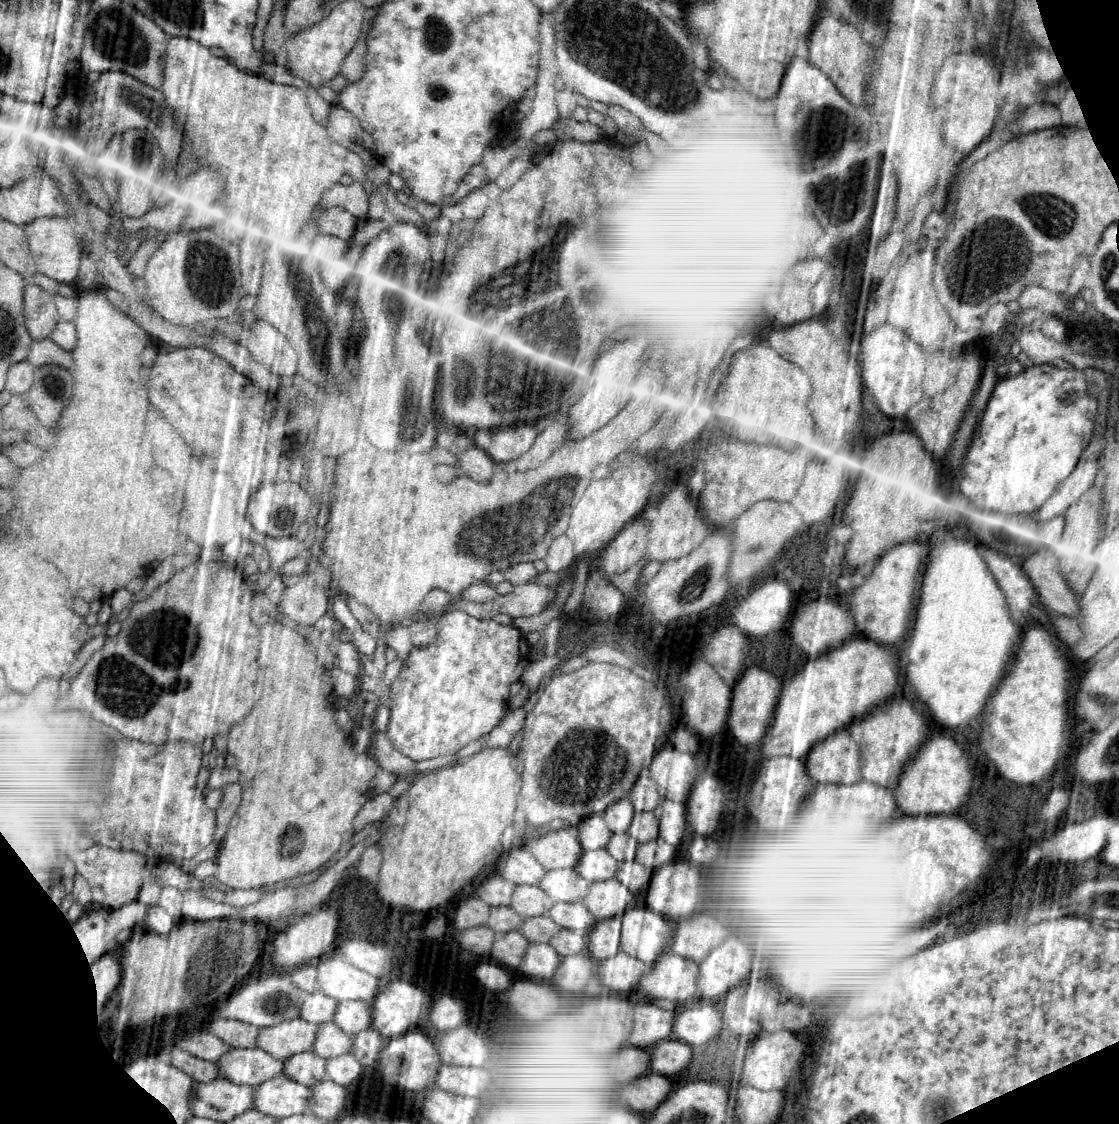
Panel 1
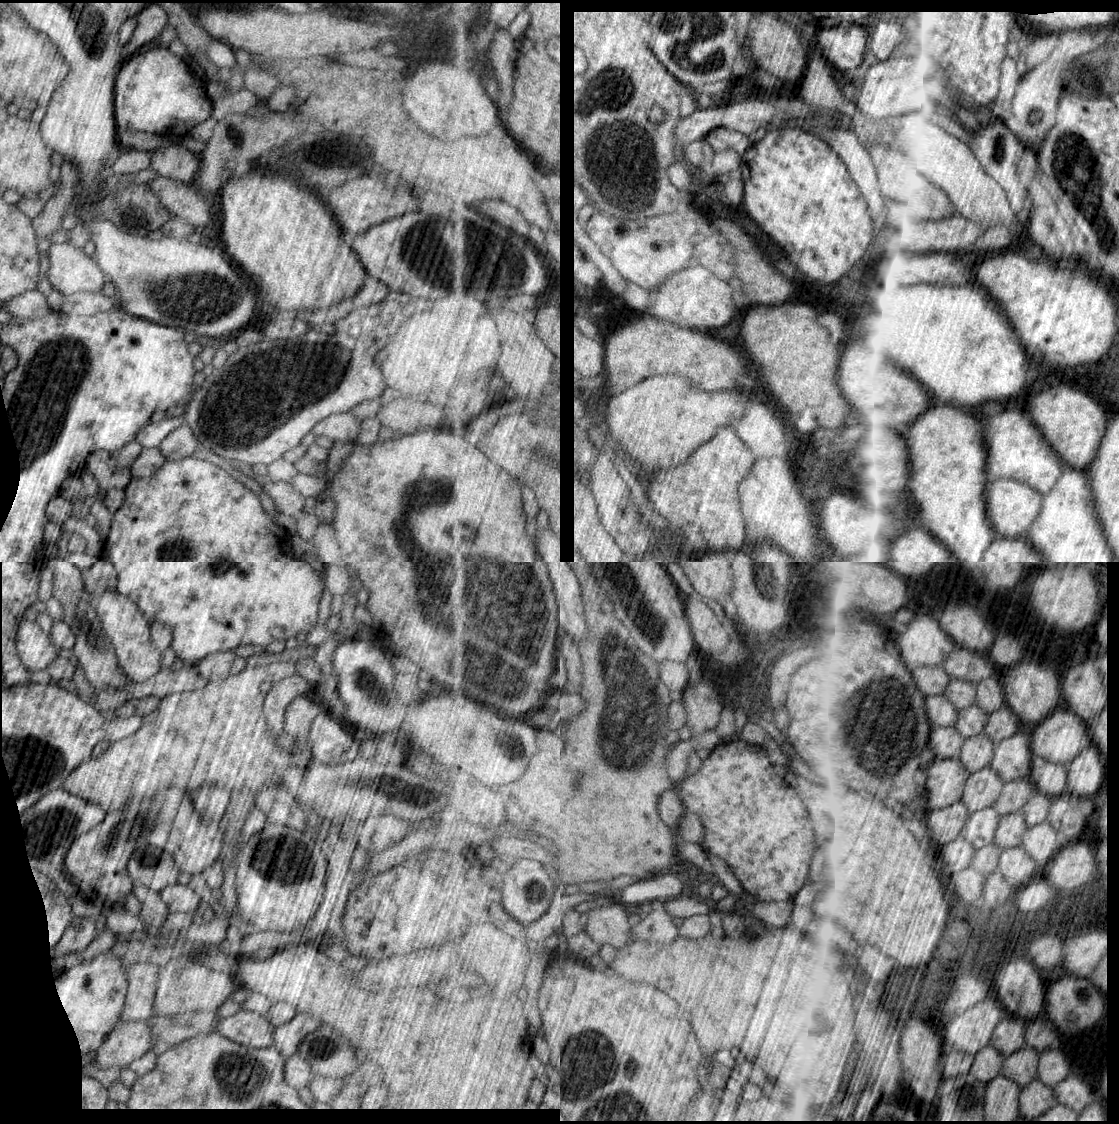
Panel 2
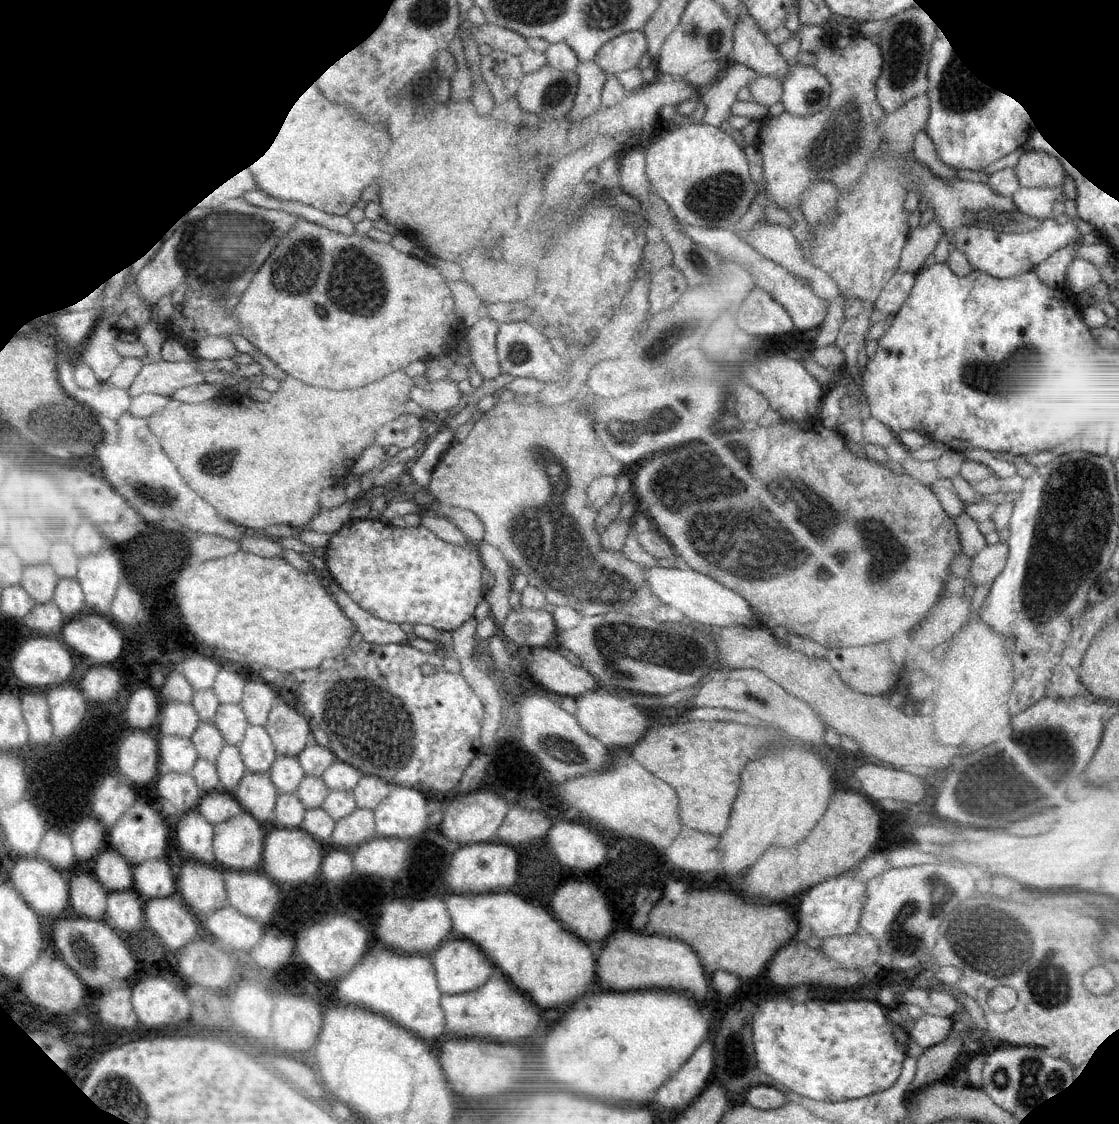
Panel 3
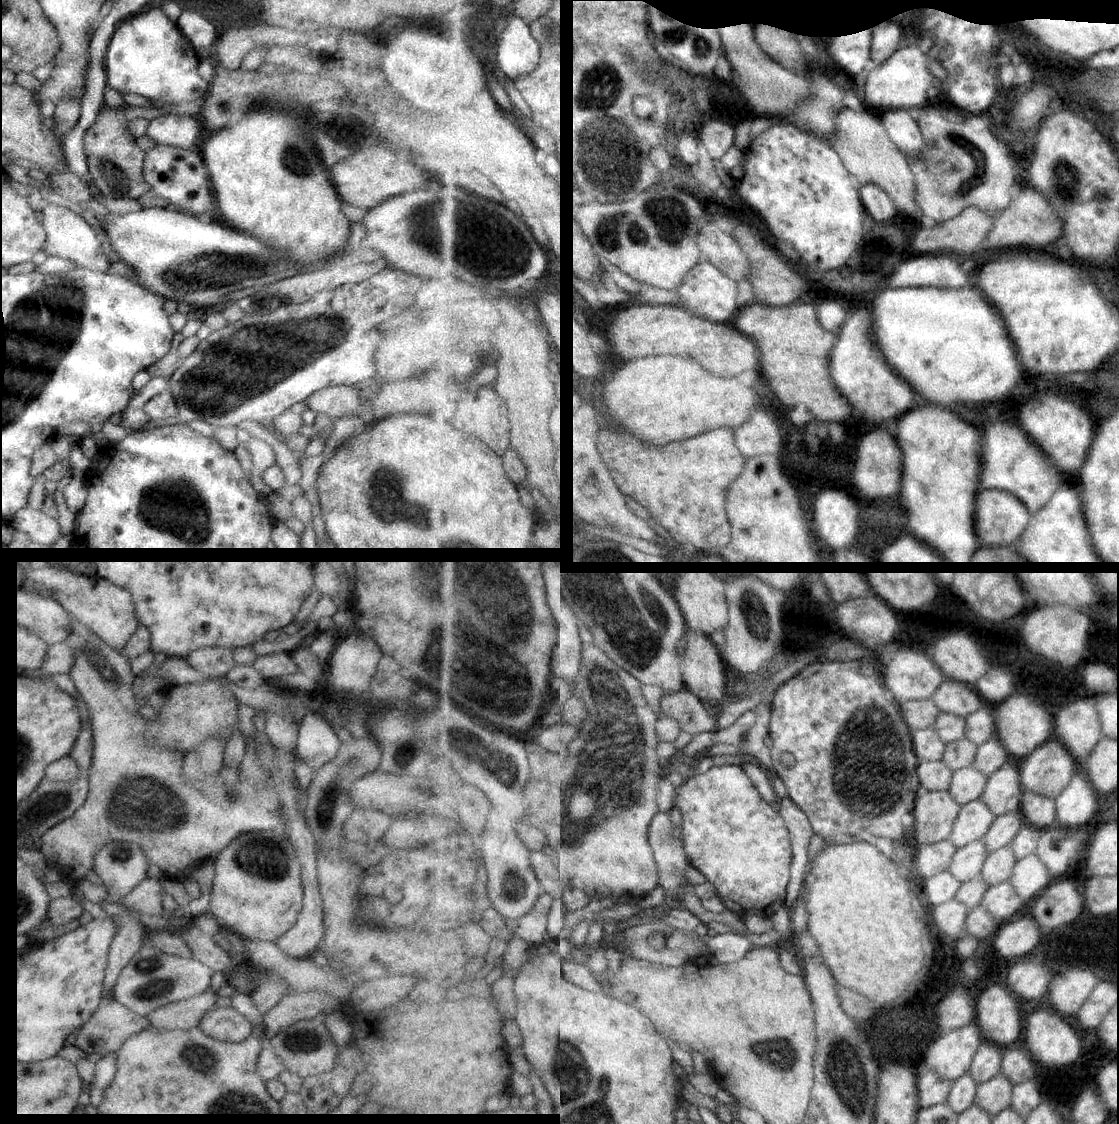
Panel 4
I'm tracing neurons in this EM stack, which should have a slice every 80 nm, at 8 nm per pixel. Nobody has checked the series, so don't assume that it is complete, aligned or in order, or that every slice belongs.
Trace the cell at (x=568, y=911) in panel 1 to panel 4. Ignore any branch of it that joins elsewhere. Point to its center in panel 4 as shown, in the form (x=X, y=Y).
(x=1006, y=828)

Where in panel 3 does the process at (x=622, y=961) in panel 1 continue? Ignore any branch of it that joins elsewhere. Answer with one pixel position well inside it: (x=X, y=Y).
(x=192, y=833)

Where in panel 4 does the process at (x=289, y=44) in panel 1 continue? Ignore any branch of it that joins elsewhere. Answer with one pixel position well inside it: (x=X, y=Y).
(x=107, y=610)

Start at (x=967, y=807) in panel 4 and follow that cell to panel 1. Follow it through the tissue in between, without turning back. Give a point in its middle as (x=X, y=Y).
(x=566, y=888)

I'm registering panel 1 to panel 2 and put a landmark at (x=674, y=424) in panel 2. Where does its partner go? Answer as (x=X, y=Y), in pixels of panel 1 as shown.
(x=774, y=418)

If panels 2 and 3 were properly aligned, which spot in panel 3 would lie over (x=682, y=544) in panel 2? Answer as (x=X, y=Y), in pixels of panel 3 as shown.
(x=681, y=713)

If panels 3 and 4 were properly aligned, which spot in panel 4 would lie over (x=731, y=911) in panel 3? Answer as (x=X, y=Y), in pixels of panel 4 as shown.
(x=768, y=363)

